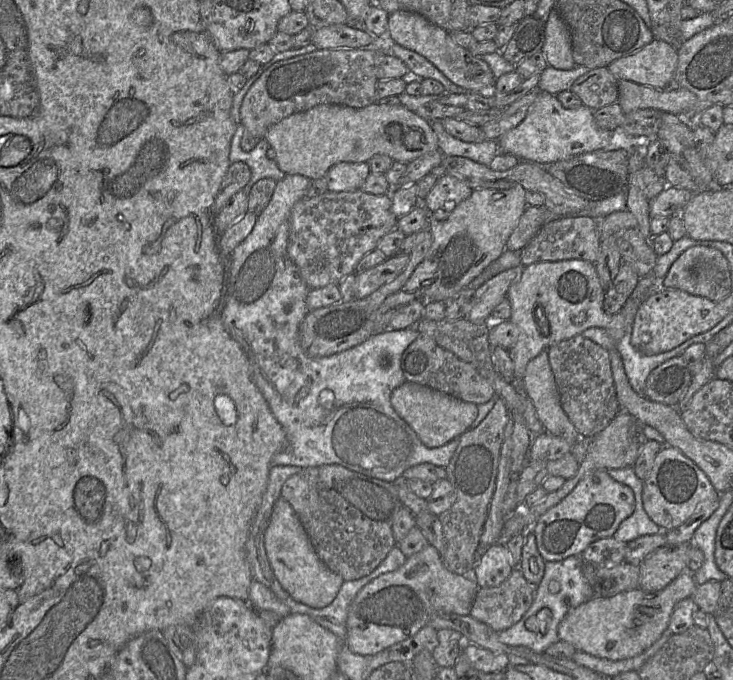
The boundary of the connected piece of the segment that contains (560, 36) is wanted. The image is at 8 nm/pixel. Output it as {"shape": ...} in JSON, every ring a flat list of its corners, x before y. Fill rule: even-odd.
{"shape":[[553,8,544,25,545,39,542,53,548,66,570,70,576,66,572,56,571,33,556,8]]}

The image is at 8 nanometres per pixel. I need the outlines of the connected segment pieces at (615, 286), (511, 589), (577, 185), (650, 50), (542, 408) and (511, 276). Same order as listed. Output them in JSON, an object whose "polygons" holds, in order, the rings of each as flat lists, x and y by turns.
{"polygons":[[[622,262,613,283,606,289,603,309,608,314,618,313,634,291,639,280,633,267]],[[518,564,500,585,478,589,470,615,497,632,506,630,528,610,536,588,525,579]],[[622,148,612,151,595,150,543,166,569,192,589,201,598,201,626,190,629,174,629,152]],[[653,39,633,54,614,60,607,68,618,80,664,89,672,83,677,62,677,47]],[[547,350,541,351,528,362,522,377,522,388,532,401,545,432,571,444,581,438,560,404]],[[520,265,502,271,477,288,465,318,476,324,490,321,491,311,506,297,510,285,520,276,523,268]]]}

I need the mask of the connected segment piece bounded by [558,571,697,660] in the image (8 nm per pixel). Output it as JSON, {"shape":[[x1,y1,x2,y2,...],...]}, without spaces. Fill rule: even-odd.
{"shape":[[685,571,660,591,645,592,638,587,608,598,594,597,568,611,558,626,559,640,570,643,577,651,609,660,637,656,661,637,676,604,691,597,696,586,693,574]]}

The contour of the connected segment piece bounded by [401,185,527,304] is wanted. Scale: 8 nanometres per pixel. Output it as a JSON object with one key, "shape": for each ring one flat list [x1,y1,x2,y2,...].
{"shape":[[516,185,508,189,479,188,471,195,446,210,438,209,428,215,432,244,423,261,401,290,420,292,421,303,449,302,460,294,505,250,511,233,524,213,526,189]]}

